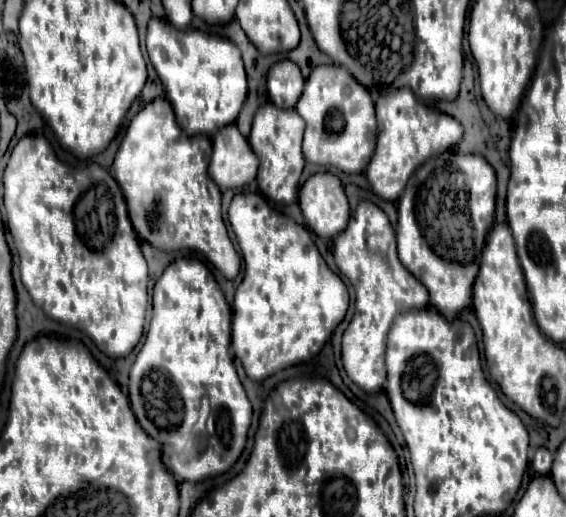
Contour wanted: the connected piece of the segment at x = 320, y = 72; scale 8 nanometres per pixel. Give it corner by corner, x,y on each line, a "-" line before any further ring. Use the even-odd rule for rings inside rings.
339,64
313,68
295,110
307,124
303,138
305,160
321,166
335,166
347,174
365,170
367,160
375,150
375,108
369,90
363,88
347,68

